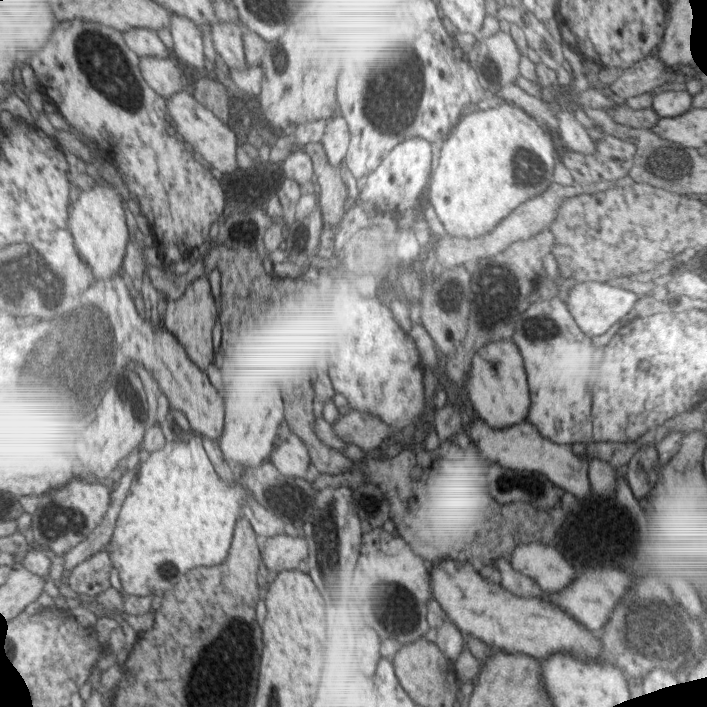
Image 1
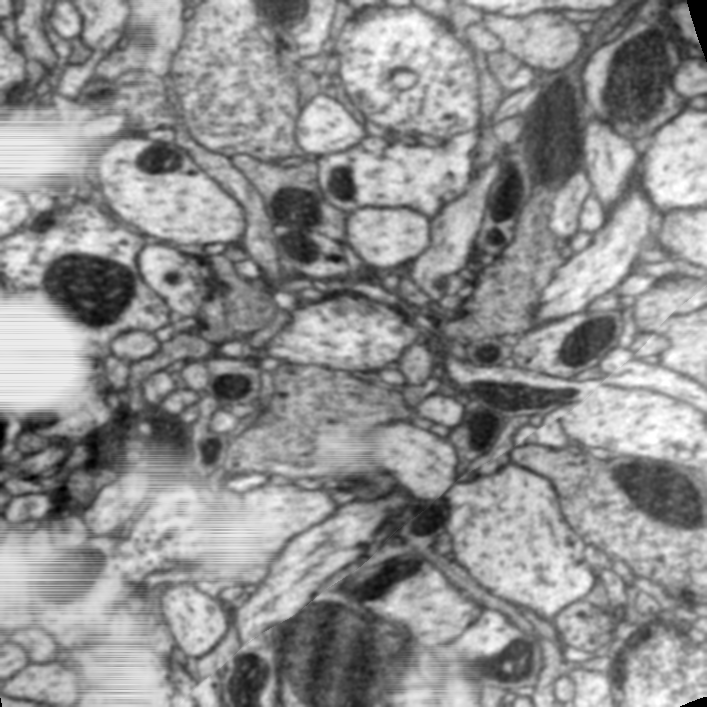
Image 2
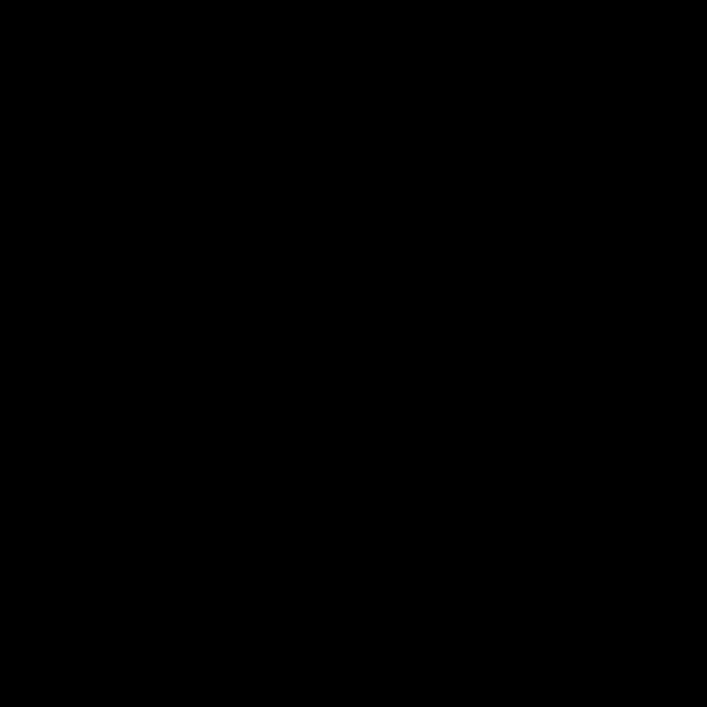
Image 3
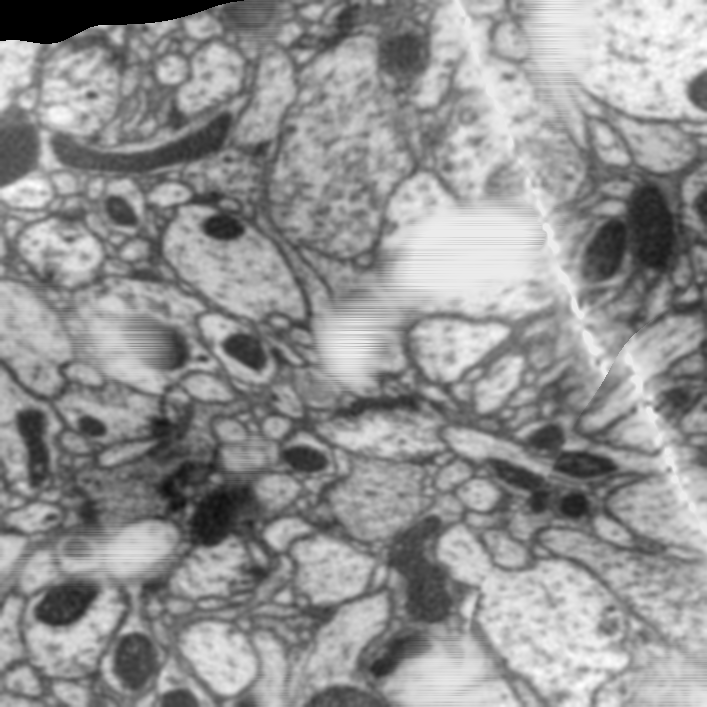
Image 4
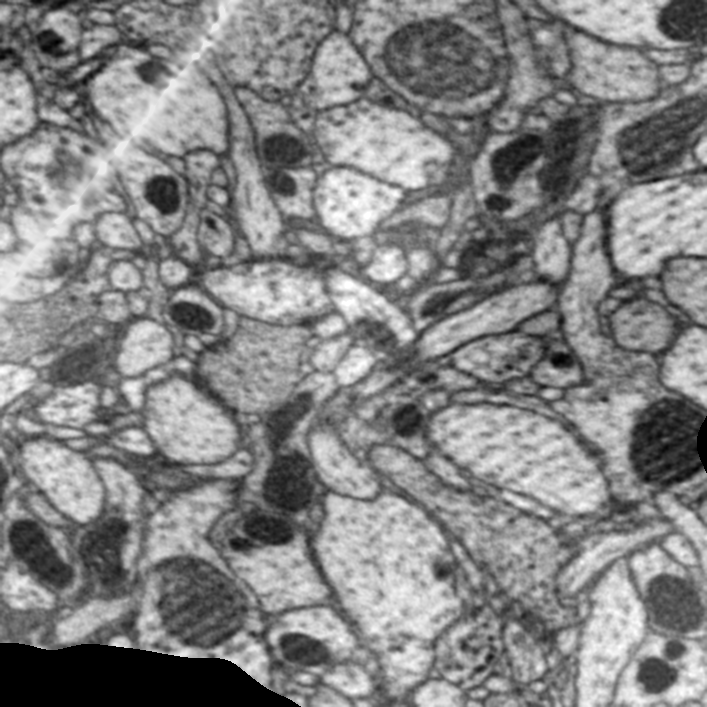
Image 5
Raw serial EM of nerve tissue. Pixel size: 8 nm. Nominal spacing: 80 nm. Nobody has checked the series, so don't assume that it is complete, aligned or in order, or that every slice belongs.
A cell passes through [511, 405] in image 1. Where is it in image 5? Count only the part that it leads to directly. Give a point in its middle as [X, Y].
[349, 205]

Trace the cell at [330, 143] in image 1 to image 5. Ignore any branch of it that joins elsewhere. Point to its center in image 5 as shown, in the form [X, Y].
[116, 231]

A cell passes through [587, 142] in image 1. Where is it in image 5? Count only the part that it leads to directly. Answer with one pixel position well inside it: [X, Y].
[93, 40]

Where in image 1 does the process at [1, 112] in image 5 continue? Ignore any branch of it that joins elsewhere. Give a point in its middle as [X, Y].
[461, 2]

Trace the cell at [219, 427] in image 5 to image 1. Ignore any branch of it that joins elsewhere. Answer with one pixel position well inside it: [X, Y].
[195, 317]

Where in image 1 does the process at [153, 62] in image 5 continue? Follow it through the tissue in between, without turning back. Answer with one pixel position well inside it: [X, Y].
[499, 155]

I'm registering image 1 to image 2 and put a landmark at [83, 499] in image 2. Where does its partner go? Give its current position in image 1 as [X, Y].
[199, 93]

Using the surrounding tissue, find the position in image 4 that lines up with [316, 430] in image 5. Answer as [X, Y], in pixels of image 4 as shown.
[449, 545]

